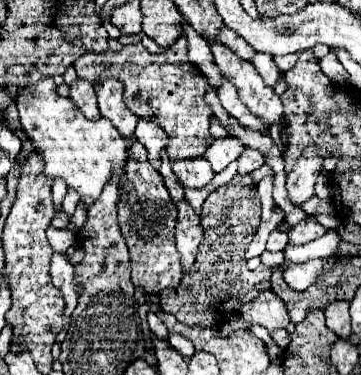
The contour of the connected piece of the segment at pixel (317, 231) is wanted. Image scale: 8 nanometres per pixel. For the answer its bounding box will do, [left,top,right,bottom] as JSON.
[289,217,327,245]

